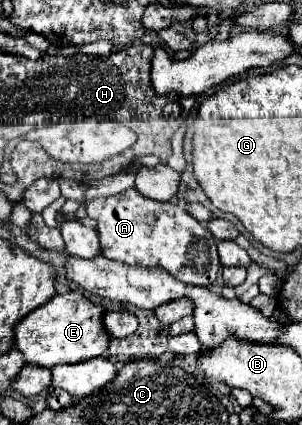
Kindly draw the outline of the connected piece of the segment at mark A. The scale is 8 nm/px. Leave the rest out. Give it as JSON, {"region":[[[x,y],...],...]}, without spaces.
{"region":[[[136,188],[86,204],[90,218],[98,222],[98,238],[106,258],[132,266],[160,266],[176,280],[210,286],[220,270],[220,258],[212,232],[174,202],[148,200]]]}

